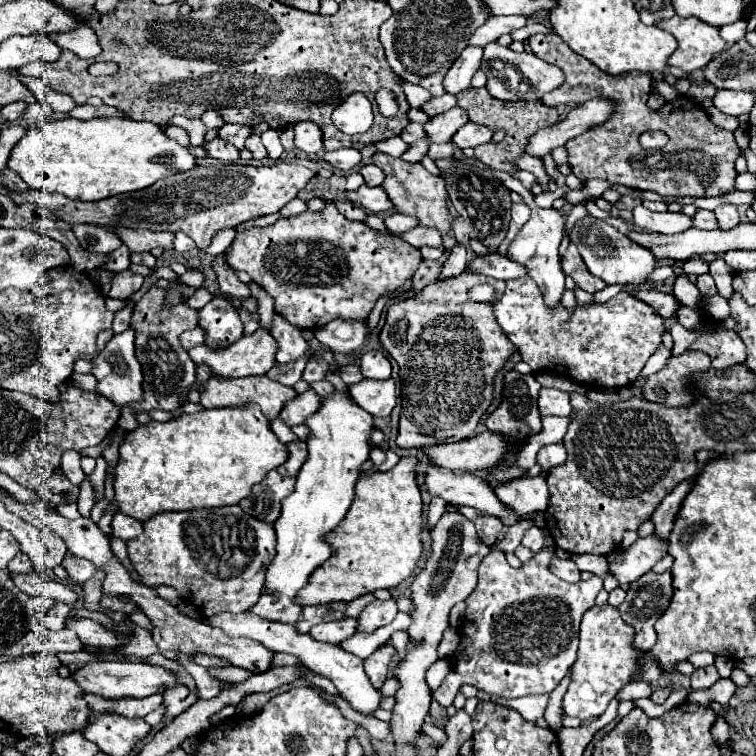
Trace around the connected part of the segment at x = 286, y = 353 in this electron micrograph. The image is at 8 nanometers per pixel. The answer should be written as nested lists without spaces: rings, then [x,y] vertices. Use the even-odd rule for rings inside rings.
[[[275,315],[273,319],[273,329],[271,335],[277,341],[277,361],[279,363],[289,363],[289,361],[297,361],[301,357],[305,357],[305,353],[309,351],[309,343],[303,339],[301,331],[295,329],[291,323],[283,321],[283,317]]]

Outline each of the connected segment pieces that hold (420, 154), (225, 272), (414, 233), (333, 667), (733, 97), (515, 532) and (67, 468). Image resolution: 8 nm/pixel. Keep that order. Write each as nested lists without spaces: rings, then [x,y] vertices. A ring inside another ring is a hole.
[[[418,140],[409,145],[408,150],[401,156],[401,159],[410,162],[420,162],[427,155],[429,143],[423,140]]]
[[[217,257],[217,259],[213,261],[213,269],[217,271],[219,293],[221,293],[223,297],[227,297],[227,299],[239,303],[241,299],[245,299],[245,297],[251,295],[249,287],[247,287],[245,283],[241,283],[241,281],[235,277],[235,273],[233,273],[225,263],[223,263],[221,257]]]
[[[415,227],[407,233],[403,233],[405,241],[407,243],[413,243],[413,247],[421,247],[421,245],[429,245],[429,247],[441,247],[443,245],[443,239],[439,235],[439,231],[435,229],[421,229],[421,227]]]
[[[219,613],[215,617],[207,617],[205,619],[207,625],[211,627],[219,627],[227,637],[247,637],[251,641],[259,641],[261,645],[265,645],[267,649],[271,649],[273,653],[289,653],[289,655],[295,655],[301,659],[301,663],[319,673],[319,675],[325,675],[327,679],[333,681],[333,685],[337,687],[339,695],[361,715],[365,717],[371,717],[373,711],[379,709],[379,703],[381,703],[381,693],[379,689],[375,689],[369,681],[369,677],[365,675],[363,671],[363,661],[353,655],[353,653],[347,653],[343,651],[341,647],[337,645],[331,645],[331,643],[319,643],[315,641],[313,637],[309,635],[303,635],[299,633],[293,625],[279,625],[279,623],[273,623],[273,621],[263,621],[261,617],[251,617],[251,613]]]
[[[717,91],[713,105],[725,115],[743,115],[753,107],[753,95],[749,91]]]
[[[519,521],[519,525],[513,525],[511,529],[507,529],[507,533],[503,535],[503,539],[497,541],[493,547],[499,549],[499,551],[503,551],[503,553],[513,553],[521,545],[521,537],[523,537],[523,533],[529,527],[533,527],[531,521]]]
[[[63,451],[63,459],[61,459],[61,471],[73,481],[73,485],[79,485],[85,477],[85,473],[81,471],[81,453],[79,451]]]

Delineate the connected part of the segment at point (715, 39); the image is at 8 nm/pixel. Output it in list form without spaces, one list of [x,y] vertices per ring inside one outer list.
[[[675,15],[671,19],[657,21],[655,25],[669,31],[677,39],[679,47],[669,57],[669,65],[679,67],[685,73],[705,69],[709,61],[727,47],[727,43],[719,35],[719,29],[699,21],[697,17],[683,19]]]

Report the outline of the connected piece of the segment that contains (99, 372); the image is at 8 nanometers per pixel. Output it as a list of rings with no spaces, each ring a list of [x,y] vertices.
[[[127,329],[119,335],[115,335],[93,361],[95,361],[93,375],[99,381],[97,393],[101,393],[103,397],[107,397],[109,401],[113,401],[119,407],[127,405],[127,403],[143,401],[143,371],[141,371],[141,365],[135,357],[135,333],[133,333],[133,329]]]

